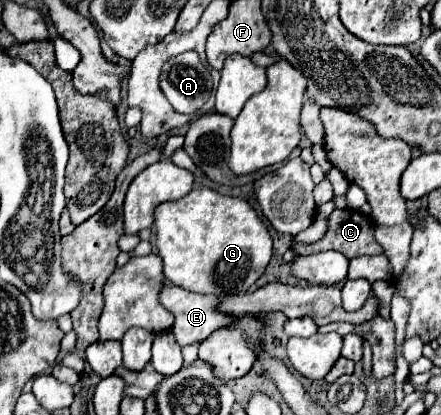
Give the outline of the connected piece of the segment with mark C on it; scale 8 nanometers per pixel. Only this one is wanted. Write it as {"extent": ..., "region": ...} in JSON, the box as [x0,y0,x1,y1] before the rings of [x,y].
{"extent":[293,209,383,259],"region":[[[335,209],[329,217],[329,231],[319,243],[303,245],[293,241],[293,247],[299,255],[333,250],[343,253],[347,259],[383,253],[381,245],[373,239],[373,221],[353,209]]]}

